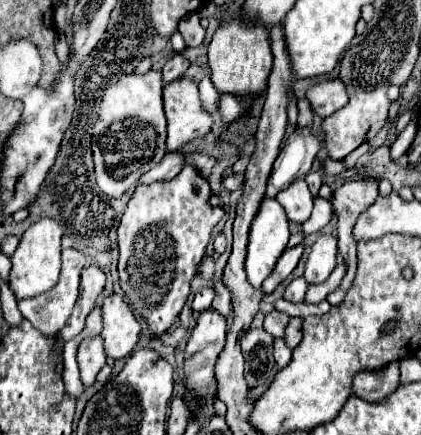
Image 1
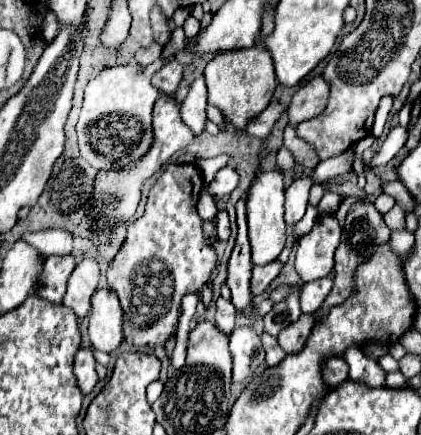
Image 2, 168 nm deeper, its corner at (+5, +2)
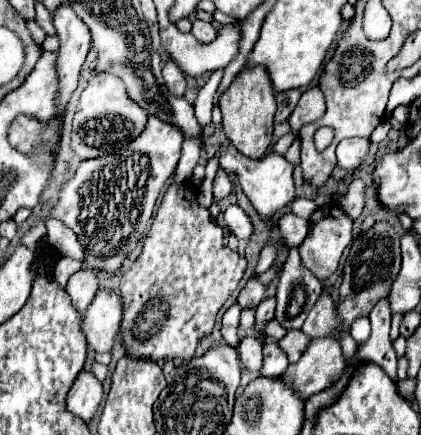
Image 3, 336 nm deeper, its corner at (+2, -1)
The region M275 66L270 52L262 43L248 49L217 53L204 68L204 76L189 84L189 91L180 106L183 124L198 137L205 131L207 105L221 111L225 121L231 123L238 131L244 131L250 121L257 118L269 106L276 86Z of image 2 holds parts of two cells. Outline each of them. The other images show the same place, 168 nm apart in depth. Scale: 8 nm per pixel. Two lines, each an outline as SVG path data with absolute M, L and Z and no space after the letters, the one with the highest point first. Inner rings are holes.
M262 43L248 49L217 53L204 68L208 103L221 111L225 121L238 131L244 131L250 121L257 118L269 106L276 86L275 66L270 52Z
M202 76L189 84L189 91L181 103L180 116L183 124L198 137L205 131L207 120L208 93L205 78Z

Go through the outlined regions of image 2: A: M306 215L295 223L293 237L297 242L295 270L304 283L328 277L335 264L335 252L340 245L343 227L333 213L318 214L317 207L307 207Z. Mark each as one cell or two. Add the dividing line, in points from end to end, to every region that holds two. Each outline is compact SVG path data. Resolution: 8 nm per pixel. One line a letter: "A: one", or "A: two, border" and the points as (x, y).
A: two, border (319, 214), (312, 228), (296, 241)

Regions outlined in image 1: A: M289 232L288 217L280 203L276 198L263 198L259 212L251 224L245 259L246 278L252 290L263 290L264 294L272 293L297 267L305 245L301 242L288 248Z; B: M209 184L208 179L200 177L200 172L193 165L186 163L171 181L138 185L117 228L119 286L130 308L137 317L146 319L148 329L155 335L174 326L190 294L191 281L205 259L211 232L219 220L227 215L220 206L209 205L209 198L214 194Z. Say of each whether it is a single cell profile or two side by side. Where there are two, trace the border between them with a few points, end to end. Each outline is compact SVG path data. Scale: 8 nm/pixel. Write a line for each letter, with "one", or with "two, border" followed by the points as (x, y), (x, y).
A: two, border (287, 248), (278, 256), (271, 272), (262, 282), (262, 289)
B: one

